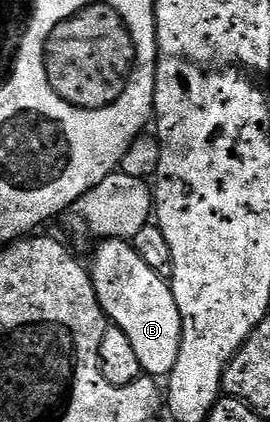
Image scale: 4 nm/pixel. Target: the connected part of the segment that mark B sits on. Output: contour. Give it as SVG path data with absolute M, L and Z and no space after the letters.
M108 239L98 245L95 264L90 264L89 270L104 315L114 326L121 328L125 337L129 337L148 376L170 376L177 365L183 341L183 318L177 309L170 282L153 273L130 242Z

